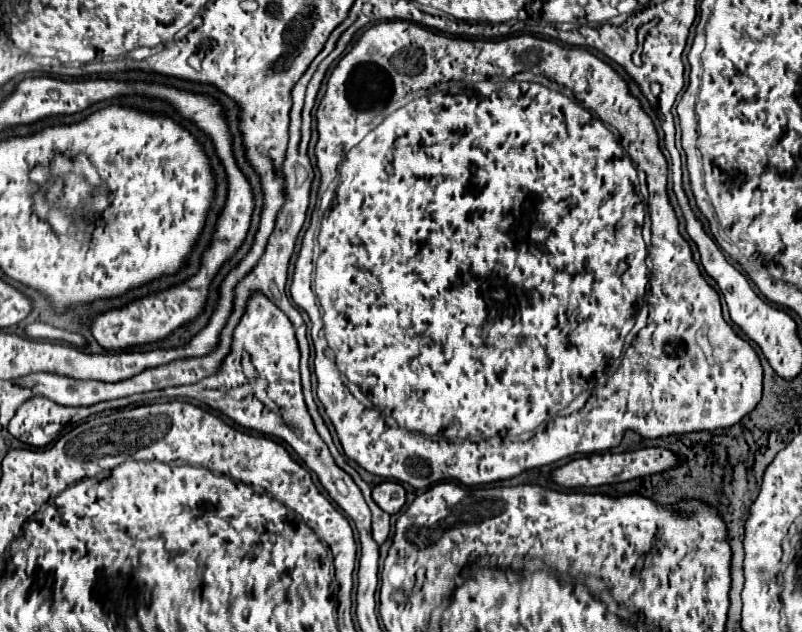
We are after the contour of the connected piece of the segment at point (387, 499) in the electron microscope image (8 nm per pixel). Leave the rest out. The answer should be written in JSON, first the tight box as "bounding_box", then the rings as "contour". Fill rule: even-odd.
{"bounding_box":[373,481,405,515],"contour":[[[383,481],[373,487],[373,501],[389,515],[399,513],[405,505],[405,489],[395,481]]]}

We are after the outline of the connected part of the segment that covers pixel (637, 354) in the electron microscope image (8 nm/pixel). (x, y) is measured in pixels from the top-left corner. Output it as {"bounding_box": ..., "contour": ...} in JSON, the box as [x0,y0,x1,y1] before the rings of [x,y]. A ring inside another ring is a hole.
{"bounding_box":[291,21,763,489],"contour":[[[381,21],[381,23],[377,23],[377,25],[375,25],[375,27],[371,27],[371,29],[367,29],[367,31],[365,31],[365,33],[363,33],[363,37],[361,37],[361,39],[359,39],[359,41],[357,41],[357,43],[355,43],[355,45],[353,45],[353,47],[351,47],[351,51],[349,51],[349,53],[347,53],[347,55],[343,55],[343,57],[341,57],[341,61],[339,61],[339,63],[337,63],[337,67],[335,67],[335,69],[333,69],[333,73],[331,73],[331,77],[329,77],[329,83],[327,83],[327,93],[325,93],[325,97],[323,97],[323,101],[321,101],[321,105],[319,105],[319,109],[317,109],[317,129],[319,129],[319,141],[317,141],[317,147],[315,147],[315,155],[317,155],[317,167],[319,167],[319,171],[321,171],[321,183],[320,183],[320,188],[319,188],[319,192],[318,192],[318,200],[319,200],[319,199],[320,199],[320,195],[321,195],[321,193],[322,193],[322,192],[323,192],[323,191],[325,191],[325,189],[326,189],[326,188],[327,188],[327,187],[328,187],[328,185],[329,185],[329,184],[330,184],[330,183],[331,183],[331,179],[335,179],[335,175],[337,175],[337,167],[339,167],[339,163],[341,163],[341,159],[343,159],[343,155],[345,155],[345,153],[347,153],[347,151],[349,151],[349,149],[351,149],[351,147],[353,147],[353,145],[355,145],[355,147],[353,147],[353,149],[351,149],[351,151],[349,151],[349,153],[347,153],[347,159],[345,159],[345,161],[343,161],[343,165],[341,165],[341,179],[339,179],[339,187],[337,187],[337,193],[335,193],[335,199],[333,199],[333,203],[331,203],[331,207],[329,207],[329,209],[327,209],[327,213],[325,213],[325,217],[323,217],[323,216],[322,216],[322,213],[321,213],[321,212],[316,212],[316,211],[314,211],[314,212],[313,212],[313,213],[312,213],[312,215],[311,215],[311,220],[310,220],[310,224],[309,224],[309,227],[308,227],[308,229],[307,229],[307,231],[306,231],[306,233],[305,233],[305,239],[303,239],[303,247],[301,247],[301,251],[299,251],[299,257],[297,257],[297,263],[295,263],[295,273],[293,273],[293,283],[291,283],[291,297],[293,297],[293,301],[295,301],[295,305],[299,305],[299,307],[301,307],[301,309],[303,309],[303,311],[307,311],[307,315],[309,315],[309,319],[311,319],[311,323],[313,323],[313,329],[311,329],[311,335],[313,335],[313,345],[315,345],[315,373],[317,373],[317,383],[319,383],[319,385],[317,385],[317,395],[319,395],[319,401],[321,401],[321,403],[323,403],[323,407],[325,407],[325,413],[327,413],[327,415],[329,415],[329,419],[331,419],[331,423],[333,423],[333,427],[335,427],[335,431],[337,431],[337,435],[339,435],[339,439],[341,439],[341,445],[343,445],[343,451],[345,451],[345,455],[347,455],[347,457],[349,457],[349,459],[353,459],[353,461],[355,461],[355,463],[359,463],[359,465],[361,465],[361,467],[363,467],[363,469],[365,469],[365,471],[369,471],[369,473],[373,473],[373,475],[379,475],[379,477],[385,477],[385,479],[397,479],[397,481],[399,481],[399,483],[409,483],[409,485],[411,485],[411,487],[415,487],[415,489],[425,489],[425,487],[431,487],[431,485],[435,485],[435,483],[441,483],[441,481],[459,481],[459,483],[461,483],[461,485],[467,485],[467,487],[471,487],[471,485],[485,485],[485,483],[493,483],[493,481],[503,481],[503,479],[511,479],[511,477],[515,477],[515,475],[519,475],[519,473],[523,473],[523,471],[527,471],[527,469],[533,469],[533,467],[543,467],[543,465],[549,465],[549,463],[555,463],[555,461],[559,461],[559,459],[565,459],[565,457],[569,457],[569,455],[577,455],[577,453],[595,453],[595,451],[607,451],[607,449],[613,449],[613,447],[617,447],[617,445],[619,445],[619,443],[621,443],[621,439],[623,439],[623,433],[625,433],[625,431],[629,431],[629,429],[631,429],[631,431],[637,431],[637,433],[639,433],[639,435],[643,435],[643,437],[651,437],[651,439],[655,439],[655,437],[663,437],[663,435],[671,435],[671,433],[691,433],[691,431],[713,431],[713,429],[719,429],[719,427],[731,427],[731,425],[735,425],[735,423],[739,423],[739,421],[741,421],[741,419],[743,419],[743,417],[745,417],[745,415],[747,415],[747,413],[751,413],[751,409],[755,409],[755,405],[757,405],[757,403],[759,403],[759,399],[761,399],[761,391],[763,391],[763,385],[761,385],[761,383],[763,383],[763,369],[761,369],[761,363],[759,363],[759,357],[757,357],[757,353],[755,353],[755,349],[753,349],[753,347],[751,347],[751,345],[749,345],[749,343],[747,343],[747,341],[745,341],[745,339],[741,339],[741,337],[737,337],[737,333],[735,333],[735,331],[733,331],[733,329],[731,329],[731,325],[729,325],[729,323],[725,323],[725,319],[723,319],[723,313],[721,313],[721,303],[719,303],[719,295],[717,295],[717,291],[715,291],[715,289],[713,289],[713,287],[709,287],[709,285],[707,285],[707,281],[705,281],[705,279],[703,279],[703,275],[701,275],[701,271],[699,271],[699,267],[697,267],[697,263],[695,263],[695,261],[693,261],[693,255],[691,255],[691,247],[689,247],[689,243],[687,243],[687,241],[685,241],[685,239],[683,239],[683,237],[681,237],[681,235],[679,235],[679,227],[677,227],[677,217],[675,217],[675,211],[673,211],[673,207],[671,207],[671,203],[669,203],[669,197],[667,197],[667,191],[665,191],[665,187],[667,187],[667,161],[665,161],[665,157],[663,157],[663,153],[661,153],[661,149],[659,149],[659,137],[657,137],[657,131],[655,131],[655,127],[653,127],[653,121],[651,121],[651,119],[649,119],[649,117],[647,117],[647,115],[645,115],[645,111],[643,111],[643,109],[641,109],[641,103],[639,103],[639,101],[637,101],[637,99],[635,99],[635,97],[633,97],[633,95],[631,95],[631,93],[629,93],[629,89],[627,89],[627,83],[625,83],[625,81],[623,81],[623,79],[621,79],[621,77],[619,77],[619,75],[617,75],[617,73],[615,73],[615,71],[613,71],[613,69],[611,69],[611,67],[609,67],[609,65],[607,65],[607,63],[605,63],[605,61],[601,61],[601,59],[597,59],[597,56],[596,56],[596,55],[594,55],[594,54],[593,54],[593,53],[592,53],[592,52],[591,52],[591,51],[590,51],[590,50],[588,50],[588,49],[586,49],[586,48],[584,48],[584,47],[563,47],[563,45],[557,45],[557,43],[555,43],[555,41],[549,41],[549,39],[541,39],[541,37],[533,37],[533,35],[515,35],[515,37],[507,37],[507,39],[497,39],[497,41],[491,41],[491,39],[459,39],[459,37],[445,37],[445,35],[439,35],[439,33],[433,33],[433,31],[427,31],[427,29],[423,29],[423,27],[419,27],[419,25],[413,25],[413,23],[409,23],[409,21]],[[523,71],[531,71],[531,73],[535,73],[535,75],[545,75],[545,77],[547,77],[547,79],[549,79],[549,81],[553,81],[553,83],[559,83],[559,85],[565,85],[565,87],[567,87],[567,89],[571,89],[571,91],[573,91],[573,97],[575,97],[575,99],[573,99],[573,97],[567,97],[567,95],[561,95],[561,93],[559,93],[559,91],[553,91],[553,89],[549,89],[549,87],[543,87],[543,85],[537,85],[537,83],[513,83],[513,81],[507,81],[507,83],[493,83],[493,81],[483,81],[483,83],[467,83],[467,81],[463,81],[463,87],[457,87],[457,89],[443,89],[443,91],[435,91],[435,93],[431,93],[431,95],[425,95],[425,97],[417,97],[417,99],[413,99],[413,101],[411,101],[411,103],[407,103],[407,105],[405,105],[405,107],[401,107],[401,109],[397,109],[397,111],[395,111],[395,113],[391,113],[391,115],[387,115],[387,117],[385,117],[385,115],[383,115],[383,113],[389,113],[389,111],[393,111],[393,107],[391,107],[391,103],[397,103],[397,101],[399,101],[399,99],[401,99],[401,97],[405,97],[405,95],[407,95],[407,93],[413,93],[413,91],[419,91],[419,89],[433,89],[433,87],[437,87],[437,85],[439,85],[439,83],[447,83],[447,81],[461,81],[461,79],[463,79],[463,77],[465,77],[465,75],[471,75],[471,73],[479,73],[479,75],[483,75],[483,77],[487,77],[487,79],[493,79],[493,77],[505,77],[505,79],[509,79],[509,77],[513,77],[513,75],[517,75],[517,73],[523,73]],[[605,123],[607,123],[607,125],[611,125],[611,127],[615,127],[615,129],[617,129],[617,131],[619,131],[619,135],[621,135],[621,145],[623,145],[623,147],[621,147],[621,145],[619,145],[619,139],[617,139],[617,135],[615,135],[615,133],[611,133],[611,131],[609,131],[609,127],[607,127],[607,125],[605,125]],[[633,163],[635,163],[635,165],[637,165],[637,169],[639,169],[639,171],[645,171],[645,175],[647,175],[647,187],[649,187],[649,203],[653,203],[653,211],[649,211],[649,219],[651,219],[651,247],[649,247],[649,259],[651,259],[651,275],[649,275],[649,269],[647,269],[647,265],[645,265],[645,257],[647,257],[647,245],[645,245],[645,241],[643,241],[643,237],[641,237],[641,223],[643,223],[643,217],[645,217],[645,203],[643,203],[643,197],[641,197],[641,195],[639,195],[639,179],[637,179],[637,169],[635,169],[635,165],[633,165]],[[318,234],[319,234],[319,245],[321,245],[321,255],[319,255],[319,259],[317,259],[317,271],[315,271],[315,268],[314,268],[314,263],[313,263],[313,246],[314,246],[314,245],[313,245],[313,243],[314,243],[314,240],[315,240],[315,239],[316,239],[316,236],[317,236],[317,235],[318,235]],[[363,235],[365,235],[365,259],[363,259],[363,255],[361,255],[361,271],[357,271],[357,257],[359,257],[359,255],[357,255],[357,249],[359,249],[359,247],[361,247],[361,245],[359,245],[359,241],[361,241],[361,237],[363,237]],[[647,283],[649,283],[649,317],[648,317],[648,305],[647,305],[647,302],[646,302],[646,300],[644,300],[644,304],[643,304],[643,305],[642,305],[642,307],[641,307],[641,311],[639,311],[639,312],[638,312],[638,313],[637,313],[637,309],[639,309],[639,303],[641,303],[641,299],[643,299],[643,295],[645,295],[645,289],[647,289]],[[703,325],[707,325],[707,327],[709,327],[709,333],[707,333],[707,337],[709,337],[709,343],[711,343],[711,347],[713,347],[713,359],[715,359],[715,363],[713,363],[713,365],[709,365],[709,363],[707,363],[707,361],[705,361],[705,355],[703,355],[703,351],[697,351],[697,341],[695,341],[695,333],[697,333],[697,331],[699,331],[699,329],[701,329],[701,327],[703,327]],[[681,355],[697,355],[697,361],[693,361],[693,363],[691,363],[691,361],[689,361],[689,359],[687,359],[687,357],[683,357],[683,359],[681,359]],[[611,361],[613,361],[613,363],[612,363],[612,364],[611,364],[611,367],[610,367],[610,373],[611,373],[611,375],[609,375],[609,377],[607,377],[607,381],[605,381],[605,383],[603,383],[603,385],[597,385],[597,379],[599,379],[599,377],[601,377],[601,375],[603,375],[603,373],[605,373],[605,371],[607,371],[607,365],[609,365],[609,363],[611,363]],[[345,379],[347,379],[347,381],[349,381],[349,383],[355,383],[355,385],[359,385],[359,387],[361,387],[361,391],[363,391],[363,393],[365,393],[365,395],[367,395],[367,399],[369,399],[369,401],[371,401],[371,405],[373,405],[373,407],[371,407],[371,405],[365,405],[365,403],[361,403],[361,401],[359,401],[359,399],[355,399],[355,397],[353,397],[353,393],[351,393],[351,391],[349,391],[349,387],[347,387],[347,381],[345,381]],[[595,385],[597,385],[597,391],[595,391],[595,393],[593,393],[593,395],[591,395],[591,397],[589,397],[589,395],[590,395],[590,393],[589,393],[589,392],[586,392],[586,391],[587,391],[587,389],[593,389],[593,387],[595,387]]]}

